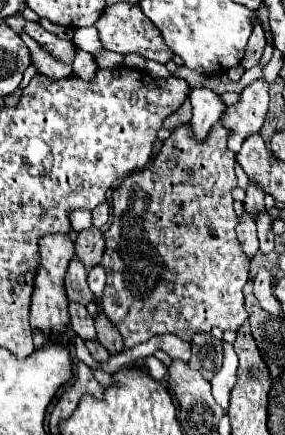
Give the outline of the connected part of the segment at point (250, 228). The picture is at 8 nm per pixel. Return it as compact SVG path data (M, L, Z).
M244 212L238 218L238 240L242 242L242 250L248 258L252 258L258 252L258 236L256 236L256 218L250 212Z

